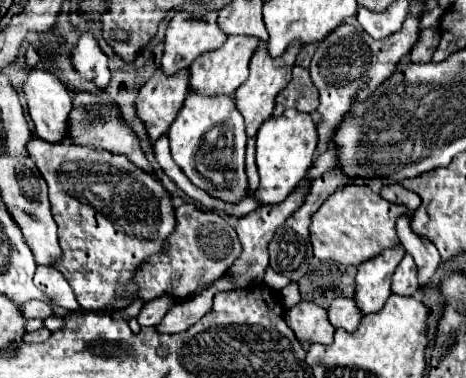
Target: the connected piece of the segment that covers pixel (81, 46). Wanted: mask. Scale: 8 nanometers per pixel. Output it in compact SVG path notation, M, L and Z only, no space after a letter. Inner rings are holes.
M85 32L73 48L73 66L99 88L105 88L111 80L109 58L99 48L99 42L91 32Z

